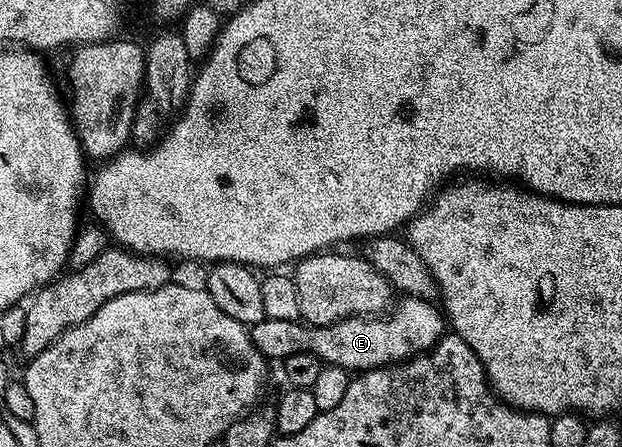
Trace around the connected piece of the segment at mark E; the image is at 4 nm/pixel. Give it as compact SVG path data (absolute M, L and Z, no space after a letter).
M411 297L401 298L391 310L379 317L344 319L329 327L310 327L300 321L273 319L263 319L250 327L252 343L269 361L282 361L294 353L309 351L325 365L344 367L349 373L369 371L413 359L423 351L429 351L445 333L446 319L441 308L427 299Z

